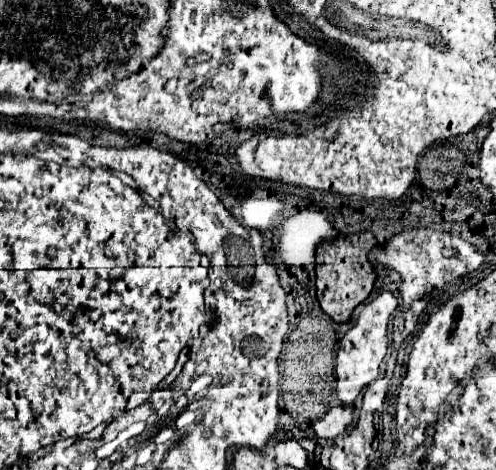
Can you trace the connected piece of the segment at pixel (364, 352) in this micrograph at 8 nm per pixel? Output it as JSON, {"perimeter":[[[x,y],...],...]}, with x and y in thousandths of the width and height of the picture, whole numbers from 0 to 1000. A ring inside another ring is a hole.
{"perimeter":[[[788,619],[764,623],[748,645],[732,649],[720,687],[692,713],[683,726],[683,747],[679,747],[679,772],[675,772],[675,836],[688,857],[712,862],[720,840],[760,806],[764,798],[764,777],[780,751],[780,691],[784,674],[800,653],[800,636]]]}

